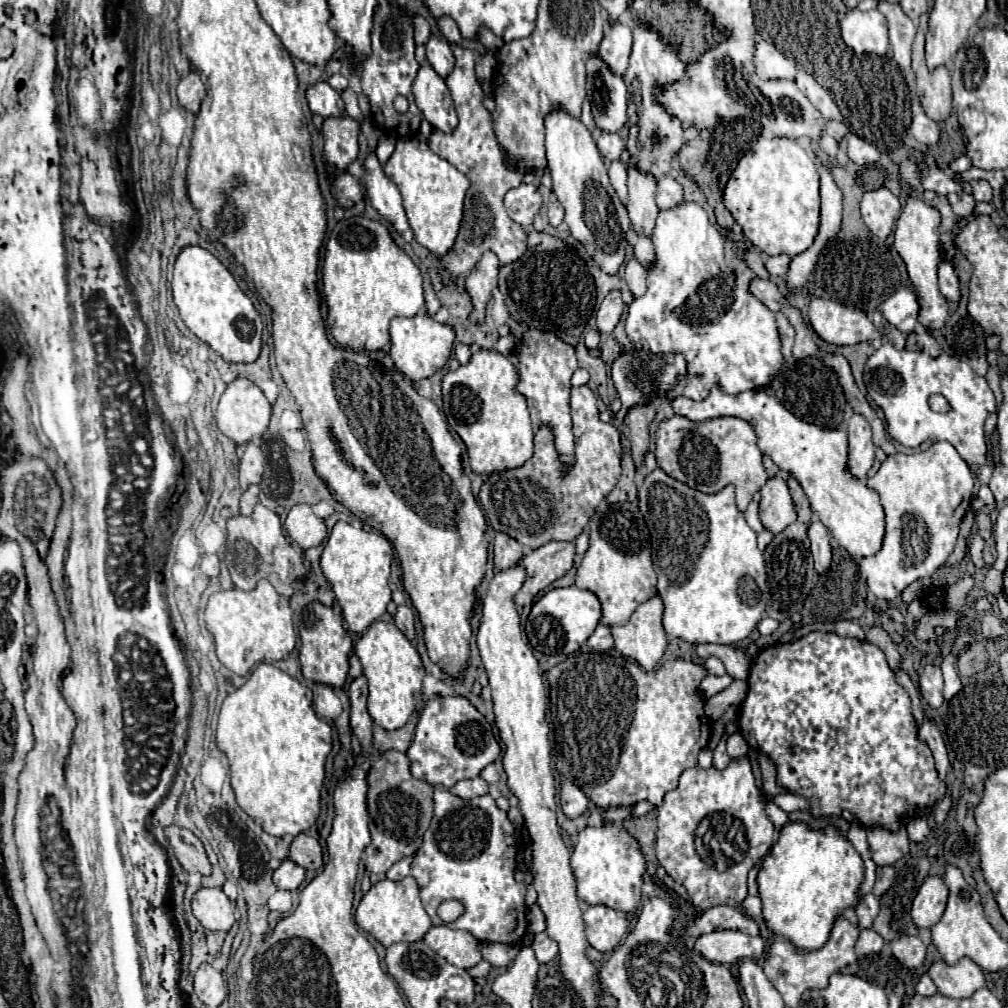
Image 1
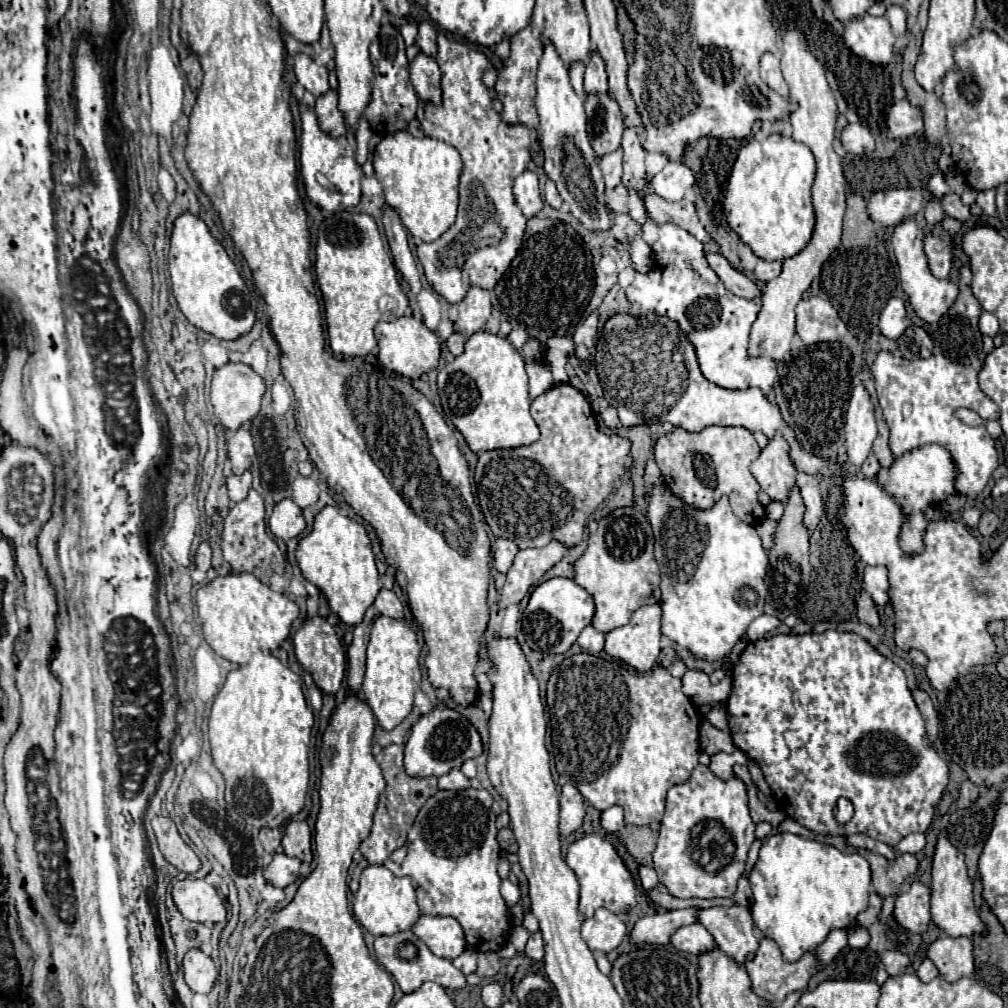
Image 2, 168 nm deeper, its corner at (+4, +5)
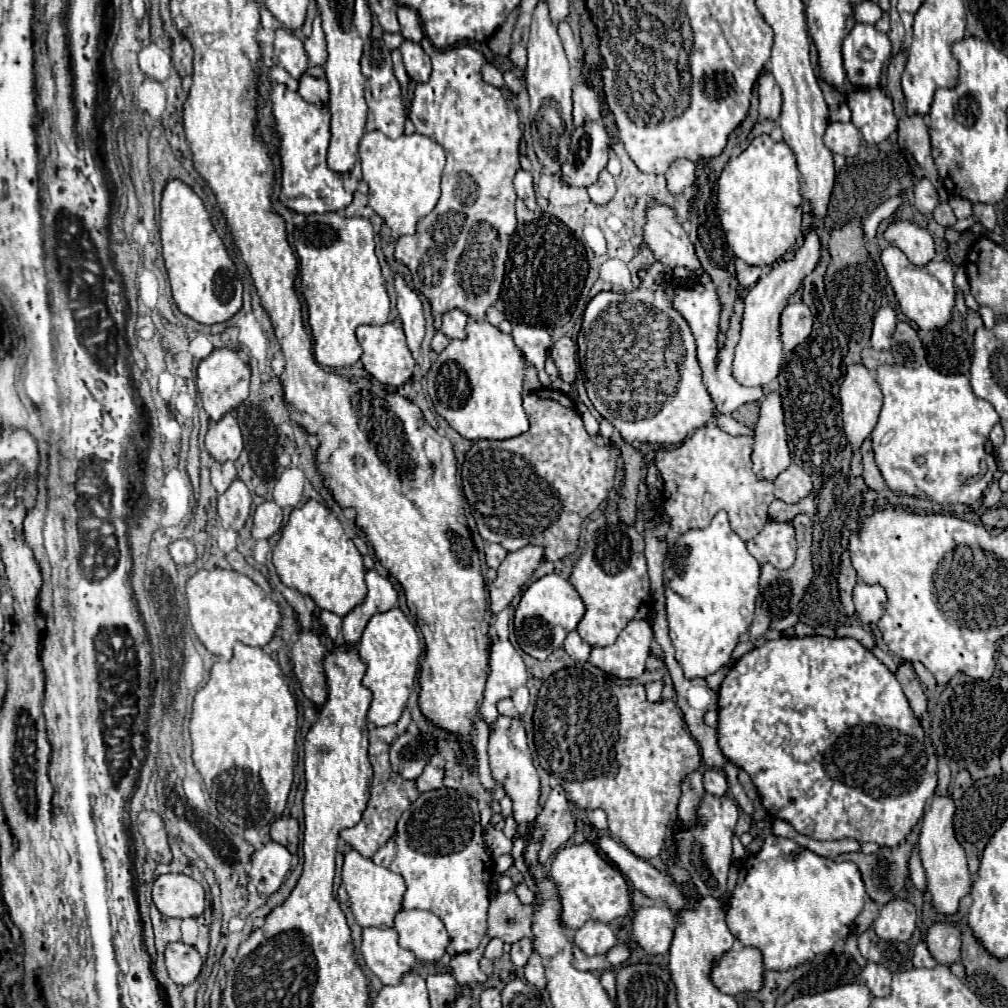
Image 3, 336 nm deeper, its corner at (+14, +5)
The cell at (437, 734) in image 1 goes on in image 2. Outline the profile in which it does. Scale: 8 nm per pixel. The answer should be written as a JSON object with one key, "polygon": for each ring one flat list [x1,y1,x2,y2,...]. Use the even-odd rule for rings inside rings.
{"polygon":[[437,704,429,714,423,714,411,728,411,736,405,744,405,770,409,776,443,776,453,768,459,768,465,760,483,754,483,742,477,728,457,710]]}

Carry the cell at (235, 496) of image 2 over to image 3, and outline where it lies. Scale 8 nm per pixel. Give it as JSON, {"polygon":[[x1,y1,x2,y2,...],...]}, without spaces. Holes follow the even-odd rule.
{"polygon":[[213,462,211,464,211,484,217,490,217,494,223,494,235,478,237,478,237,470,233,462]]}

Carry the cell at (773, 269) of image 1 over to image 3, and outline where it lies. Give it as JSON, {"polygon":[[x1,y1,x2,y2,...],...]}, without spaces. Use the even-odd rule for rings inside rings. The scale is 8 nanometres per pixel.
{"polygon":[[749,266,745,272,739,272,737,274,737,282,743,286,743,288,749,288,753,286,761,276,761,268,759,266]]}

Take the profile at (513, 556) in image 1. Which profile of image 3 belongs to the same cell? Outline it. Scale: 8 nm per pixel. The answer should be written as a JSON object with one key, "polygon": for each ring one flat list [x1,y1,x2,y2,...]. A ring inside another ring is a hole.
{"polygon":[[497,544,485,546,485,560,487,560,489,568,499,568,499,564,503,562,505,556,507,556,507,550,503,546,497,546]]}

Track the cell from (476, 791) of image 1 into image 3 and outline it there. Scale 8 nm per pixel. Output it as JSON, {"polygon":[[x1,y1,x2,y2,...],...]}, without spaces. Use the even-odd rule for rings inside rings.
{"polygon":[[425,766,423,774,415,780,415,786,419,792,427,792,427,790,441,788,441,782,443,782,443,770,433,768,433,766]]}

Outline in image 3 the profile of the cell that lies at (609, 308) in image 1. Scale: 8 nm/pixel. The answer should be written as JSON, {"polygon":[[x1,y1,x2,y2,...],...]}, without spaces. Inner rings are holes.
{"polygon":[[569,338,557,340,555,346,551,348,551,358,555,360,555,366,559,370,561,380,567,382,567,384,573,384,575,382,575,374,577,374,575,354,577,354,577,346]]}

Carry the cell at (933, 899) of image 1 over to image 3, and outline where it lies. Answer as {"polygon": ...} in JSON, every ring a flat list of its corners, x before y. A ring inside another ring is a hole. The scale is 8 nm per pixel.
{"polygon":[[891,900,883,906,879,918,873,924,879,940,885,942,907,942,917,928,915,906,905,900]]}

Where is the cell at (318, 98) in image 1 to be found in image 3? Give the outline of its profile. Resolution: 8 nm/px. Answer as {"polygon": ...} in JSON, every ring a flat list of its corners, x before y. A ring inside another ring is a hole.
{"polygon":[[279,28,275,32,275,54,277,54,279,64,297,80,309,68,309,62,307,62,309,58,305,54,303,42,291,30]]}

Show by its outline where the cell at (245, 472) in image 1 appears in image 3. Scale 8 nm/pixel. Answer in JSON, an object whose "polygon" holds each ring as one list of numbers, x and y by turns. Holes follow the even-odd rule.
{"polygon":[[229,410,225,418,209,424,209,430,205,436,205,448,217,462,239,458,243,450,243,436,235,418,235,410]]}

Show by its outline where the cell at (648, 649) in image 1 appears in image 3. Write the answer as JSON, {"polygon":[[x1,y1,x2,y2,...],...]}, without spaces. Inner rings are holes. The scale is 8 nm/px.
{"polygon":[[633,620,619,634,615,644,605,648,593,648,589,662,621,680,635,680,645,670,651,640,651,626,645,620]]}

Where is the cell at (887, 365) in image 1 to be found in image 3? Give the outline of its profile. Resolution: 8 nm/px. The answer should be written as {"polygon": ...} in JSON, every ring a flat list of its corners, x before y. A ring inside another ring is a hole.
{"polygon":[[879,366,877,382,883,390,883,408,877,426,871,432,871,444,875,462,885,478,885,484,893,492,931,500,939,504,973,504,983,496,983,490,993,480,993,456,985,452,991,428,999,422,995,408,973,394,969,378,963,374,945,376,931,366,907,368,907,366]]}

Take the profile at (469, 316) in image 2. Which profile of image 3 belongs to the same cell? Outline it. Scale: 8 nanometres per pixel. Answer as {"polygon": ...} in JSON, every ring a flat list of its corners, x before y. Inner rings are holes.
{"polygon":[[449,310,449,312,443,316,439,330,441,330,449,340,453,340,453,338,463,340,463,338,465,338,465,324,467,324,467,320,469,320,469,318,467,318,461,310]]}

